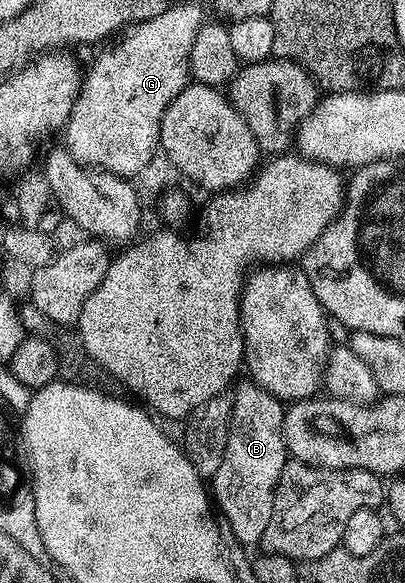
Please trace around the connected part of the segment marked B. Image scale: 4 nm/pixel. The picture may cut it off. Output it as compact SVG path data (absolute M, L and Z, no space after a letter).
M257 383L249 384L239 384L233 390L230 434L224 459L212 478L212 497L220 513L222 508L231 535L242 545L257 546L264 535L264 527L268 527L268 519L272 519L274 492L288 460L282 434L286 409L283 402L267 389Z

